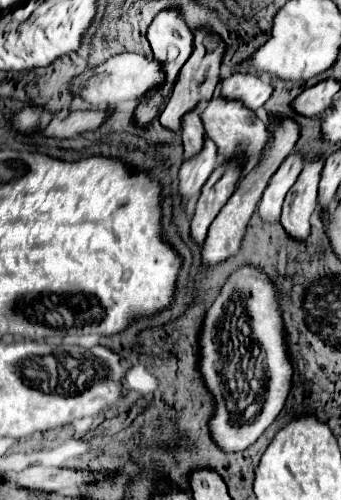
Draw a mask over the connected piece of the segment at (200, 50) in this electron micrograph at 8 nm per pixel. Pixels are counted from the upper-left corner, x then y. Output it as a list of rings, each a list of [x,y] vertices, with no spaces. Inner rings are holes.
[[[197,27],[195,29],[195,49],[193,49],[191,57],[187,59],[187,63],[181,67],[177,83],[173,87],[173,95],[171,95],[169,103],[165,105],[163,113],[159,115],[159,121],[161,121],[163,127],[167,127],[171,131],[179,131],[181,117],[189,109],[193,109],[195,105],[199,105],[199,101],[209,101],[211,99],[213,89],[215,89],[217,81],[219,81],[219,65],[221,65],[225,49],[227,49],[227,43],[221,41],[209,27]]]

